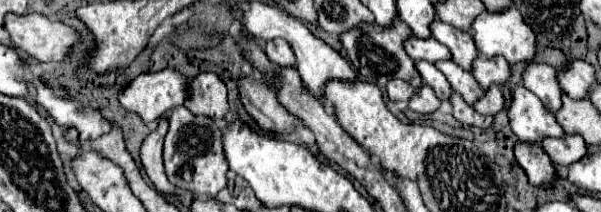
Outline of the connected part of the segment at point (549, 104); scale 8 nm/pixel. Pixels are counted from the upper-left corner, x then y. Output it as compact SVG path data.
M532 62L524 70L524 86L542 100L542 104L546 106L548 112L556 114L556 110L560 110L562 90L560 90L560 84L556 78L556 70L552 66Z

